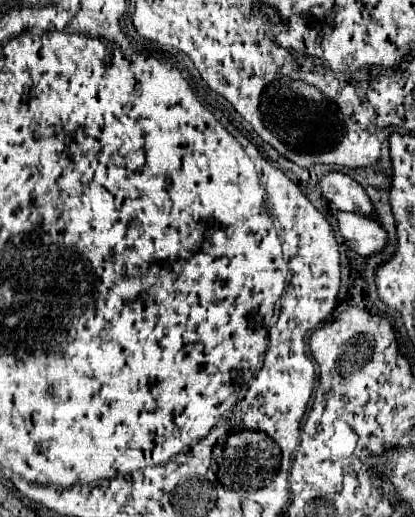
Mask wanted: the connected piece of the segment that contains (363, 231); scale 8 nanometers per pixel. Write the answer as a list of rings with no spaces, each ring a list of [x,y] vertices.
[[[337,212],[337,224],[339,224],[341,236],[345,238],[347,246],[361,256],[379,252],[387,242],[385,230],[371,216]]]

